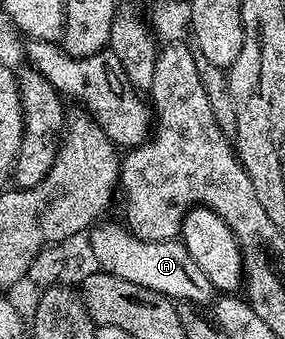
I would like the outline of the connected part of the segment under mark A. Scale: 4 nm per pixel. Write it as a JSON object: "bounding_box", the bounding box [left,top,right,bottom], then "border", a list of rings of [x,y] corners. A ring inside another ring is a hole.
{"bounding_box":[91,221,214,304],"border":[[[101,221],[91,227],[92,254],[101,271],[105,274],[113,274],[122,280],[130,280],[130,284],[138,284],[142,288],[150,288],[154,292],[164,294],[167,298],[179,300],[184,304],[211,303],[214,291],[210,284],[210,276],[198,268],[198,260],[190,256],[190,252],[184,247],[183,241],[169,240],[166,242],[151,242],[142,240],[137,234],[133,234],[127,225],[119,221]]]}

